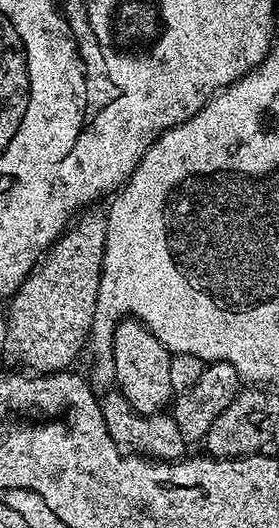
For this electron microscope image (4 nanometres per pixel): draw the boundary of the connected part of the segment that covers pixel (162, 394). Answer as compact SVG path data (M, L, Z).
M135 318L121 320L112 335L112 370L115 387L143 416L159 416L171 405L174 393L170 386L170 362L173 353L169 352L142 321Z

